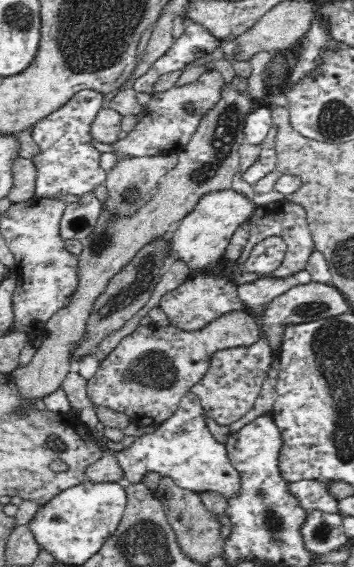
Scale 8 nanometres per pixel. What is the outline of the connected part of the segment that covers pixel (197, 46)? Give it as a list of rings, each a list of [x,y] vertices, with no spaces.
[[[185,20],[182,36],[176,39],[166,54],[152,64],[148,74],[138,78],[138,82],[134,84],[136,92],[148,94],[148,96],[154,95],[160,76],[164,76],[166,72],[184,69],[186,64],[198,62],[205,54],[216,52],[220,44],[221,39],[216,38],[210,31]]]

